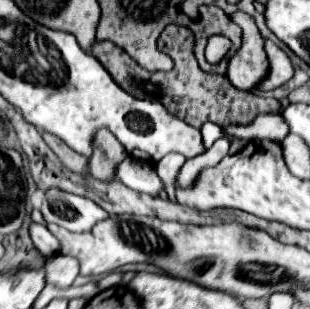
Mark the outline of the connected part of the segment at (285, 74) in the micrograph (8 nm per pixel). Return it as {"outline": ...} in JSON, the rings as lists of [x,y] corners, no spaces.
{"outline":[[[271,40],[265,42],[265,52],[269,54],[269,64],[271,64],[271,68],[269,68],[267,78],[263,78],[263,80],[259,82],[259,86],[273,88],[273,86],[285,84],[285,82],[293,76],[293,66],[291,66],[287,54],[285,54],[281,48],[277,48]]]}

